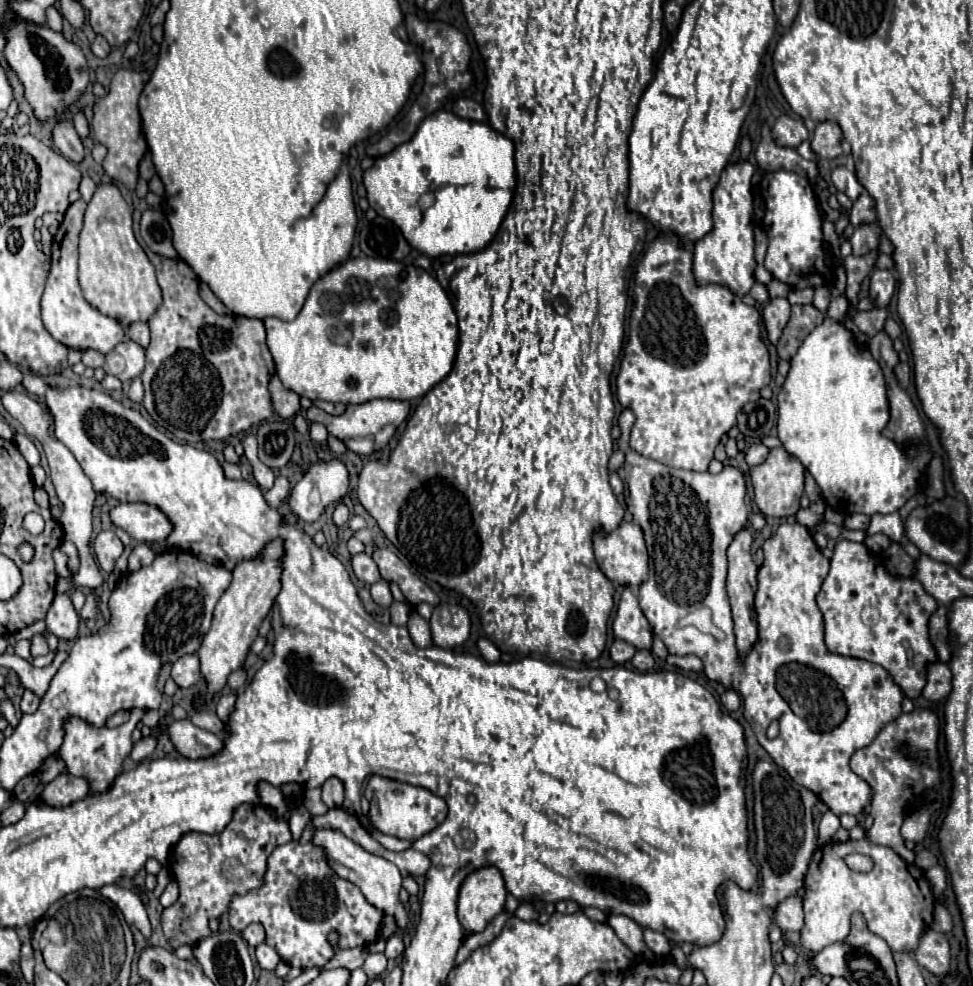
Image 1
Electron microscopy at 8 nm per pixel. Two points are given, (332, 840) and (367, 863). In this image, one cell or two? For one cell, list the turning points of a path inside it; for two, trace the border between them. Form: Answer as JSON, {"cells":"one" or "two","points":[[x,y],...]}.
{"cells":"one","points":[[349,862]]}

